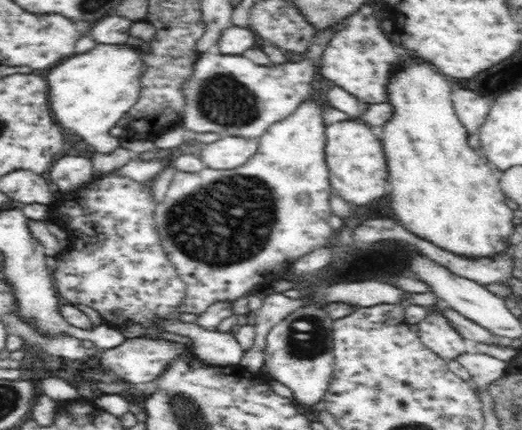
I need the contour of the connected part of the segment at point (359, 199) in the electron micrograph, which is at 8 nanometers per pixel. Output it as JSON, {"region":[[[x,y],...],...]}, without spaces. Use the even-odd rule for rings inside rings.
{"region":[[[350,118],[328,124],[325,134],[330,185],[339,192],[343,200],[361,207],[389,194],[386,156],[382,150],[382,142],[375,136],[371,126]]]}

